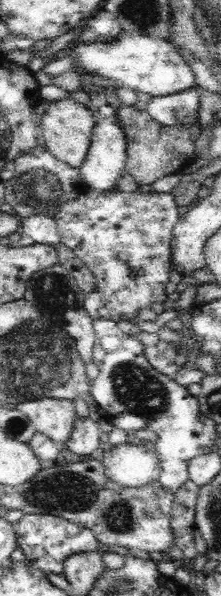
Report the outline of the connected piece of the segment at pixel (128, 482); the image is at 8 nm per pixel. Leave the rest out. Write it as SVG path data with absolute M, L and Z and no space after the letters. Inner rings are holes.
M128 442L103 452L105 475L119 486L140 488L159 480L160 459L156 452Z

